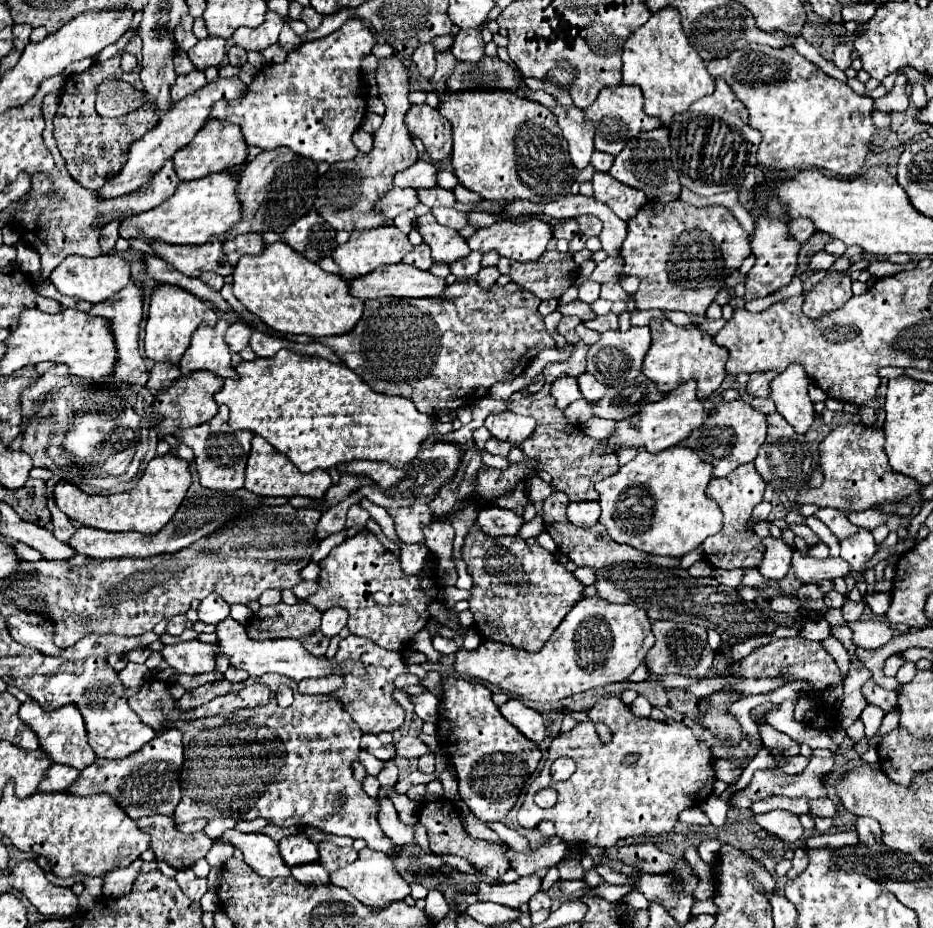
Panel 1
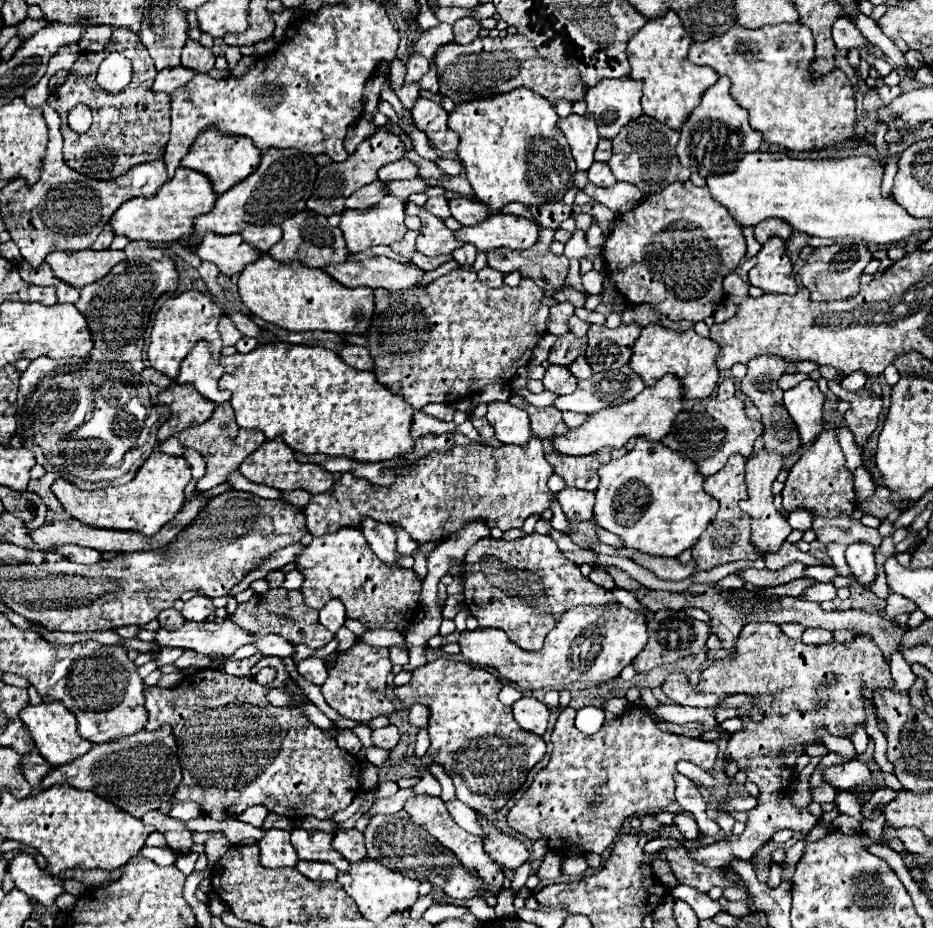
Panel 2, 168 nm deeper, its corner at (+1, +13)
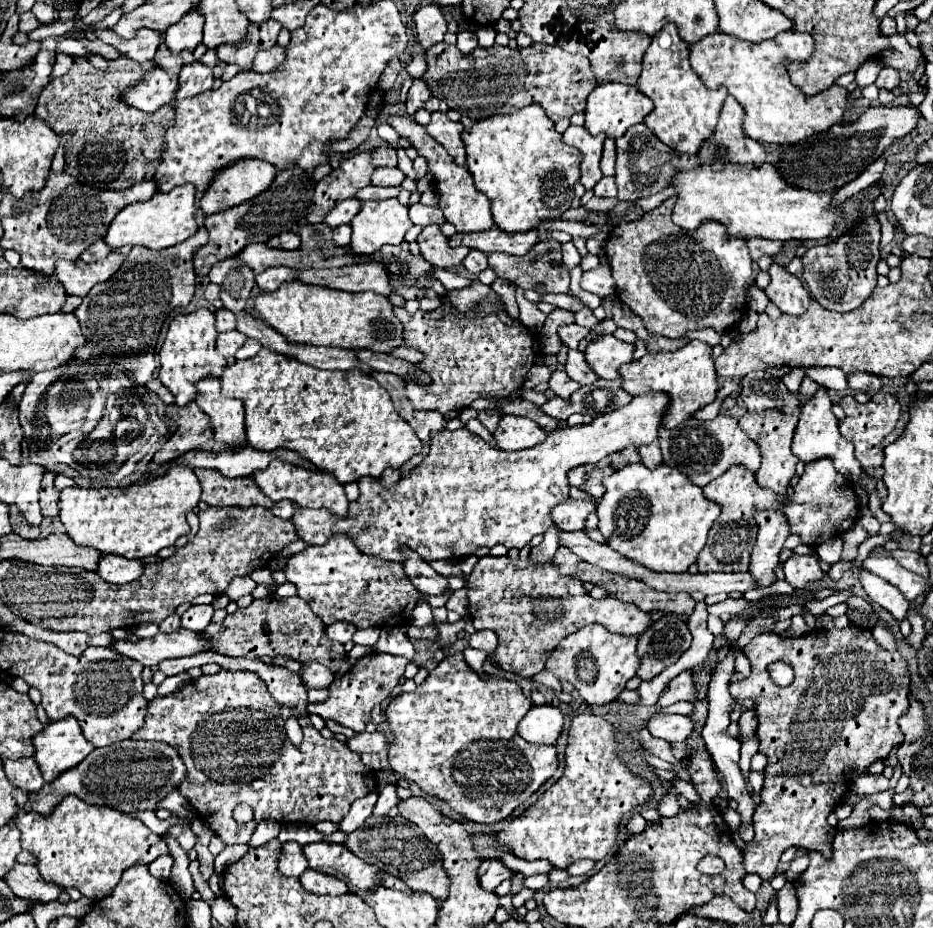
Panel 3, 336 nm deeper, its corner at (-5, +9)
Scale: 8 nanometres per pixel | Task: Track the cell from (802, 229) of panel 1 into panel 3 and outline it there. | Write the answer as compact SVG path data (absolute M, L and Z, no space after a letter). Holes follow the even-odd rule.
M760 237L748 239L748 249L750 249L750 255L752 255L754 261L762 255L772 255L774 257L782 249L782 245L784 245L782 241L762 241Z

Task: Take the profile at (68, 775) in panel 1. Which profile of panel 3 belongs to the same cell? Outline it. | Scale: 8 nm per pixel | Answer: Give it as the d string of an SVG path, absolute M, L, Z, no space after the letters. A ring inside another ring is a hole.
M26 757L26 759L18 759L18 761L4 761L4 769L6 775L10 777L10 781L14 785L18 785L20 789L26 791L38 791L44 785L40 767L36 765L34 757Z

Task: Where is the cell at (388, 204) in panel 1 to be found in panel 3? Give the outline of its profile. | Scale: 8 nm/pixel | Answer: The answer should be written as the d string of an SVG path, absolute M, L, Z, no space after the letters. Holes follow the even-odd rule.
M346 199L342 203L336 205L336 209L332 209L328 215L326 215L326 225L330 227L338 227L338 225L344 225L344 223L350 223L354 219L354 213L358 213L362 209L362 201L360 199Z

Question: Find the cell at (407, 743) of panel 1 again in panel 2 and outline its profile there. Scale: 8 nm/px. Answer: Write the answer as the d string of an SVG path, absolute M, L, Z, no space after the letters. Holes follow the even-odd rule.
M394 725L372 731L372 745L374 747L382 747L382 749L390 751L396 747L398 739L400 739L400 733L398 733L398 727L394 727Z

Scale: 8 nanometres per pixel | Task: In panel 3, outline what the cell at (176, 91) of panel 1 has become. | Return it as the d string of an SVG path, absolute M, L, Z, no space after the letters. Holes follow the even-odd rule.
M156 69L154 73L146 75L146 81L142 81L142 85L128 89L126 103L146 113L154 113L164 103L172 103L176 91L178 91L178 79L170 79L168 73Z

